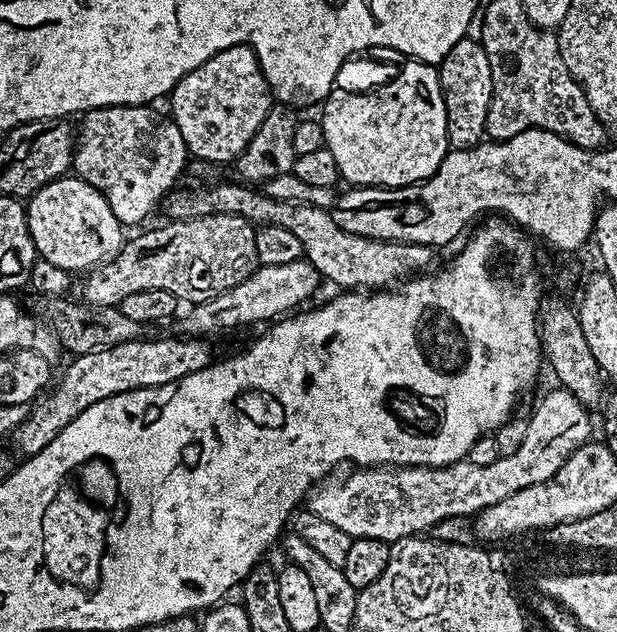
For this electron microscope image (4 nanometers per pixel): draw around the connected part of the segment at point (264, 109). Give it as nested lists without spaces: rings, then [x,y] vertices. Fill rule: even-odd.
[[[246,44],[230,46],[186,73],[172,87],[171,100],[170,119],[182,130],[189,153],[209,165],[231,165],[239,158],[274,106],[272,89],[262,74],[256,51]]]

